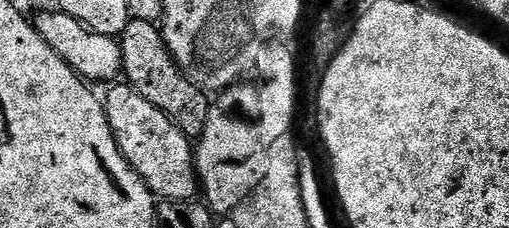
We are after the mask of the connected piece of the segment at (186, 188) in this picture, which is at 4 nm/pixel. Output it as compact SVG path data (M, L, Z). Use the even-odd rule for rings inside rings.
M121 83L122 85L111 84L107 91L106 97L104 93L104 104L106 106L106 118L108 119L114 138L118 140L118 147L130 164L134 166L147 185L150 186L151 193L161 195L166 199L186 199L191 195L194 185L196 189L196 149L186 138L186 133L173 121L171 114L167 110L162 109L156 103L152 103L143 95L139 89L134 88L129 83Z

